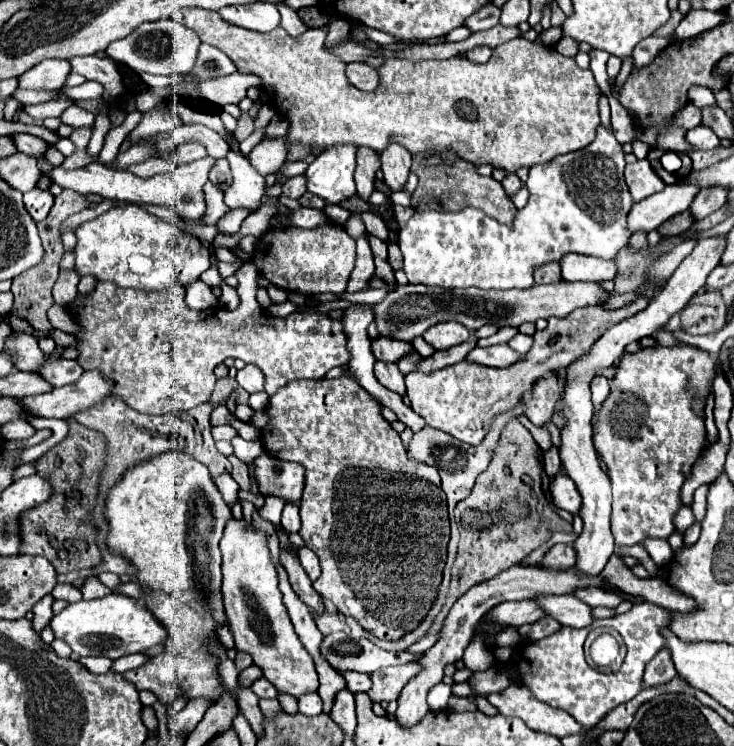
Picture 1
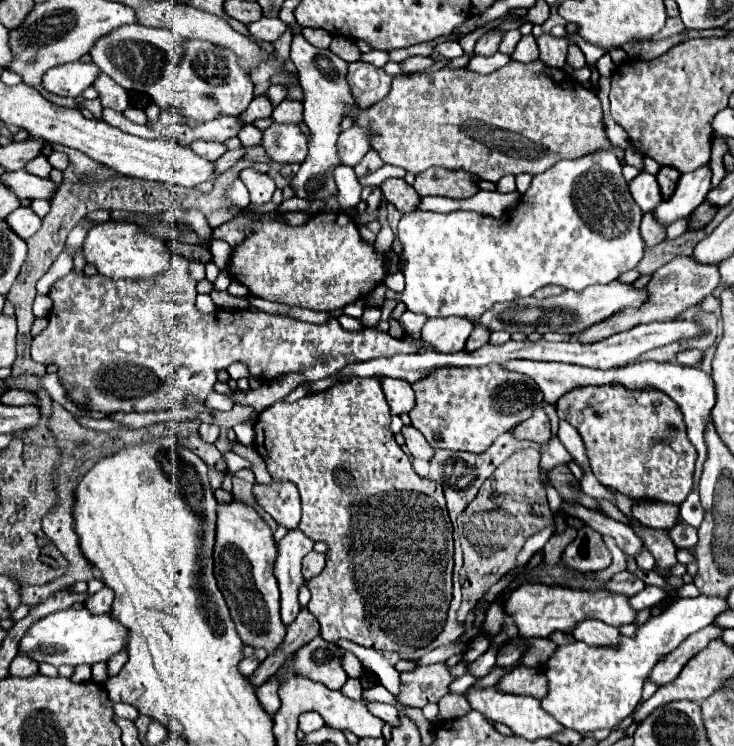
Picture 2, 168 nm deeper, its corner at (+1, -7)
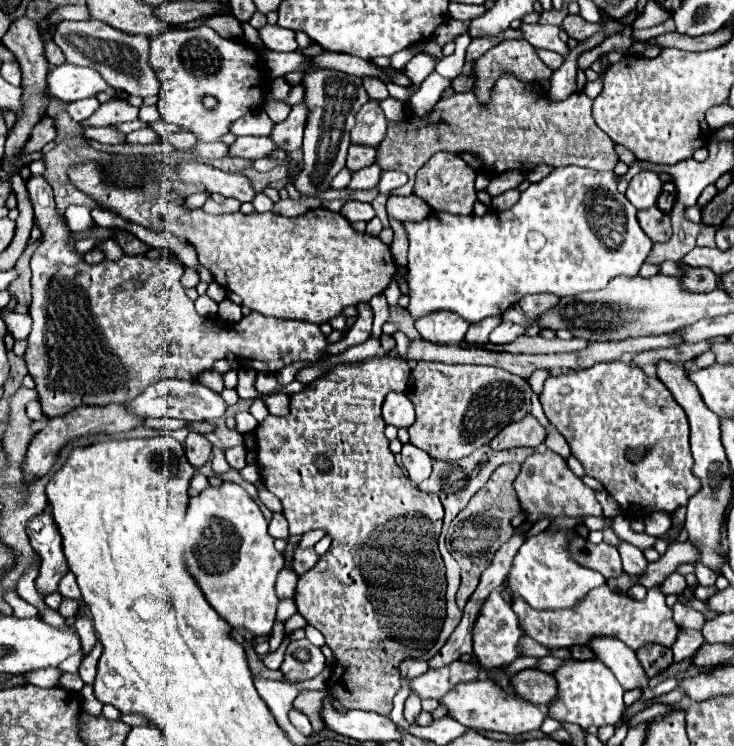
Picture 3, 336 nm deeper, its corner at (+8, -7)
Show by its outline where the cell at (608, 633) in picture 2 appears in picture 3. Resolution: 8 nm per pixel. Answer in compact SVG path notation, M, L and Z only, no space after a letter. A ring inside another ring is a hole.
M596 638L590 640L590 648L594 650L596 658L602 660L614 672L622 688L626 690L648 688L648 680L650 680L648 674L638 662L636 652L632 652L624 642L614 638Z

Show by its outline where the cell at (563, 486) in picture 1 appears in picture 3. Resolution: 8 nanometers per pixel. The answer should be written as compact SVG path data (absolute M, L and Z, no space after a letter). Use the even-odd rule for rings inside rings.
M622 542L622 544L618 546L618 552L620 552L620 556L622 556L624 572L626 572L628 576L638 578L638 576L642 576L642 574L646 572L646 564L648 564L648 562L646 562L642 550L638 550L636 546L632 546L632 544L628 544L628 542Z

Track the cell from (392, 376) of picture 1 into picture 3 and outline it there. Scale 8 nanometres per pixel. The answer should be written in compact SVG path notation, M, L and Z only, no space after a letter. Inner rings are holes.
M390 392L382 404L382 418L386 424L392 424L396 428L410 428L414 424L414 406L406 398L406 394Z

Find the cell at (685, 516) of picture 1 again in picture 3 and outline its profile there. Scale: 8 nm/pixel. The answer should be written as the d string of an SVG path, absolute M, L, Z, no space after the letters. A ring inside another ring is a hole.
M604 584L592 590L576 608L570 608L570 610L538 612L518 598L512 602L512 608L520 618L520 626L524 634L528 634L530 638L534 638L536 642L548 648L584 646L588 644L590 638L598 638L598 636L618 638L626 642L626 646L632 648L634 652L638 652L642 646L648 646L648 644L660 644L664 648L672 648L672 644L676 642L678 630L680 630L672 618L672 608L666 606L664 594L660 592L658 586L654 586L642 602L622 592L616 594Z

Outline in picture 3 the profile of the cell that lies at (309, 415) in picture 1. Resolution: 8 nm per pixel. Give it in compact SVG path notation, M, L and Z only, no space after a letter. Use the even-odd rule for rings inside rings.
M374 356L374 360L364 360L362 364L344 364L336 368L336 380L334 380L334 366L314 382L310 382L302 392L290 396L290 414L284 418L278 416L268 416L258 428L256 428L256 438L258 438L258 466L262 480L266 488L280 498L284 506L284 516L288 520L290 535L303 535L310 530L326 530L326 534L332 536L332 546L328 548L326 554L320 556L314 568L310 568L302 578L298 578L296 586L296 596L294 602L298 606L298 612L306 618L310 626L320 630L326 638L326 646L334 652L334 664L332 664L332 674L328 678L328 692L334 696L336 708L342 708L342 712L348 710L368 710L376 712L382 716L388 716L392 712L392 698L400 690L400 662L404 658L420 658L424 652L428 652L440 630L442 622L446 618L446 576L444 576L444 562L438 552L438 536L442 528L442 504L436 494L424 494L420 492L408 476L402 474L402 468L394 462L394 454L388 448L388 438L384 436L384 420L380 416L380 406L386 398L388 392L404 392L406 390L406 380L410 374L410 366L406 360L392 358L392 356Z

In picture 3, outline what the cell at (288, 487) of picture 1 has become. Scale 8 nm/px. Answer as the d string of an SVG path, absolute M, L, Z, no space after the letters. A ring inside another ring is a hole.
M274 514L274 518L272 518L268 530L270 530L270 536L272 536L272 538L282 538L282 540L286 540L286 538L290 536L290 534L288 534L288 524L286 524L284 514Z

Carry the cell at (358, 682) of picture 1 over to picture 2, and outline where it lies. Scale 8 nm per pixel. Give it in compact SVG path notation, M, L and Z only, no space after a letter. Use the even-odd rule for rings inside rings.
M363 700L363 702L369 708L369 712L373 712L377 718L389 722L391 726L399 724L399 712L393 704L383 704L383 702L373 702L373 700Z

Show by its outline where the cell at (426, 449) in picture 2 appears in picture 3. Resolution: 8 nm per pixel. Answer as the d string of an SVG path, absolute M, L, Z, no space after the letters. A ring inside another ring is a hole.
M404 444L400 454L402 454L402 464L408 470L408 478L414 484L420 484L422 480L426 480L430 476L432 460L430 460L430 456L424 450L414 448L412 444Z

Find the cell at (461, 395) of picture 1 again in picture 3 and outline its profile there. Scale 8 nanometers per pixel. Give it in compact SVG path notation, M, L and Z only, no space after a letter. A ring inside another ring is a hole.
M416 362L406 396L416 408L416 422L408 428L410 444L434 460L460 460L488 444L504 426L528 414L530 386L522 378L492 366Z

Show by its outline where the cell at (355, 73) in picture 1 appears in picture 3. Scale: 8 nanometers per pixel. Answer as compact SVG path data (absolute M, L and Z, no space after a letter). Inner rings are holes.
M364 78L364 88L368 92L368 96L372 100L384 100L388 98L388 90L386 90L386 84L378 78Z

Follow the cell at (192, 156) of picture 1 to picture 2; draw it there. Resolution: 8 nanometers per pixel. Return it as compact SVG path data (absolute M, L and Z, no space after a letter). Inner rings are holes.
M193 142L191 150L197 156L201 156L201 158L205 158L209 162L215 162L227 148L225 148L225 144L219 144L219 142Z

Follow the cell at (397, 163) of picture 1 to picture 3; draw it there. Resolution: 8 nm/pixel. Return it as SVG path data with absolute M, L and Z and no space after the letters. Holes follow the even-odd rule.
M416 194L388 198L388 216L394 216L400 222L418 222L430 216L430 212L432 208Z

